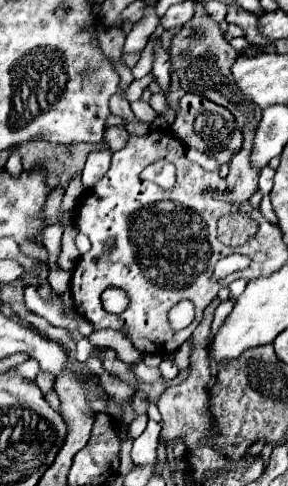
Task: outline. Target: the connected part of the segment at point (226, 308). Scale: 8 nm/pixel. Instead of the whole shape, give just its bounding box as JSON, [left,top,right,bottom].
[212,299,232,335]

